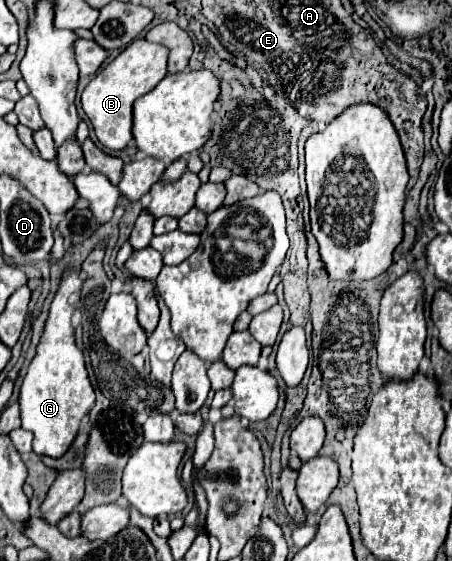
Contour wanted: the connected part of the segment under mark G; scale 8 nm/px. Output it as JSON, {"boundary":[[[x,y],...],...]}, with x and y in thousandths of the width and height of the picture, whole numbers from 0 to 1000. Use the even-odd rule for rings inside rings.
{"boundary":[[[150,481],[111,545],[111,563],[102,574],[97,599],[84,613],[84,627],[44,692],[49,763],[75,774],[71,802],[84,813],[111,813],[111,816],[142,813],[177,766],[177,749],[208,724],[208,692],[195,677],[186,635],[164,610],[164,585],[155,578],[164,549],[150,542],[150,531],[164,520],[173,520],[173,513],[181,513],[177,488]]]}

